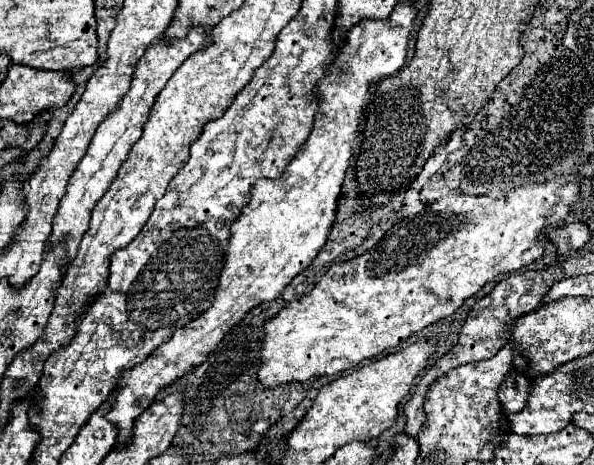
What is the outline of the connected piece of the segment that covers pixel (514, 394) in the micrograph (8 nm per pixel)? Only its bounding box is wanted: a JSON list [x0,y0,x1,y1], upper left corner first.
[499,370,531,414]

